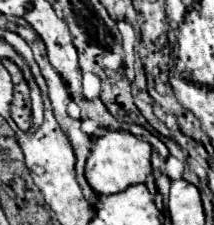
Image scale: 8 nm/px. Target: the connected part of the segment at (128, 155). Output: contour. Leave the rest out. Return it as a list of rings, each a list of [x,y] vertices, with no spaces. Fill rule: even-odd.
[[[108,131],[104,137],[96,139],[94,149],[86,161],[86,179],[98,195],[114,195],[124,191],[130,185],[144,183],[152,173],[150,165],[150,143],[134,137],[128,131]]]

